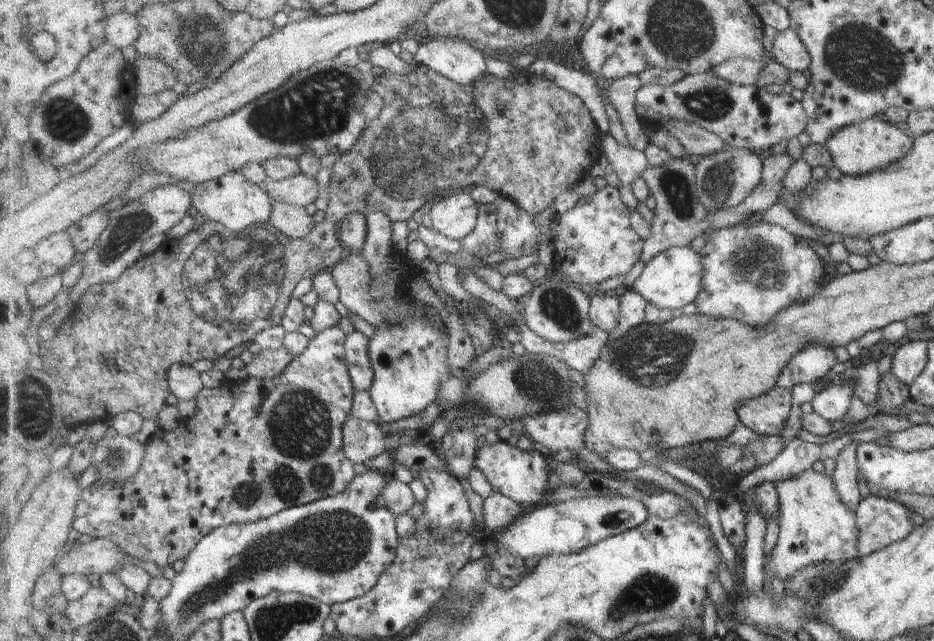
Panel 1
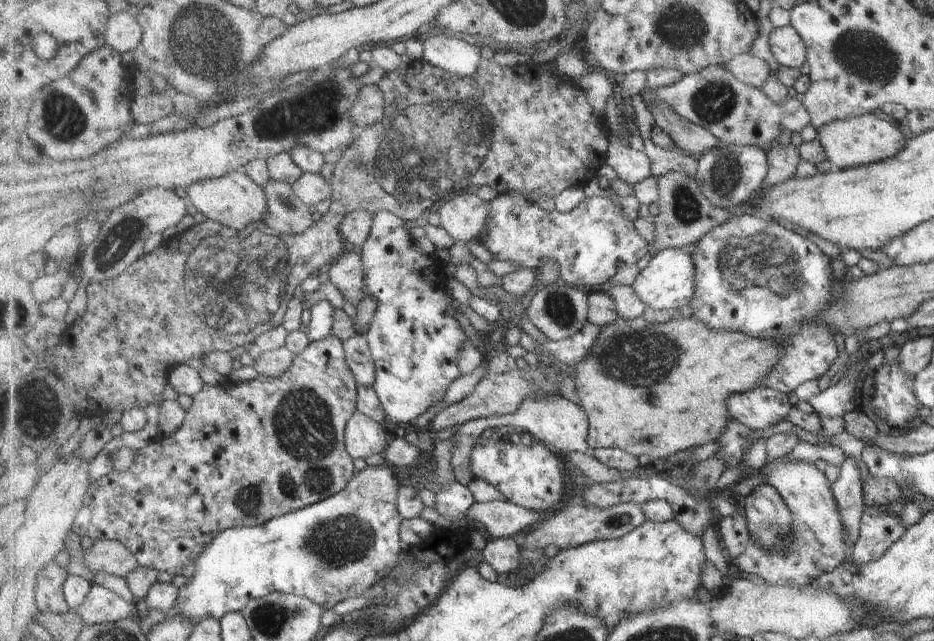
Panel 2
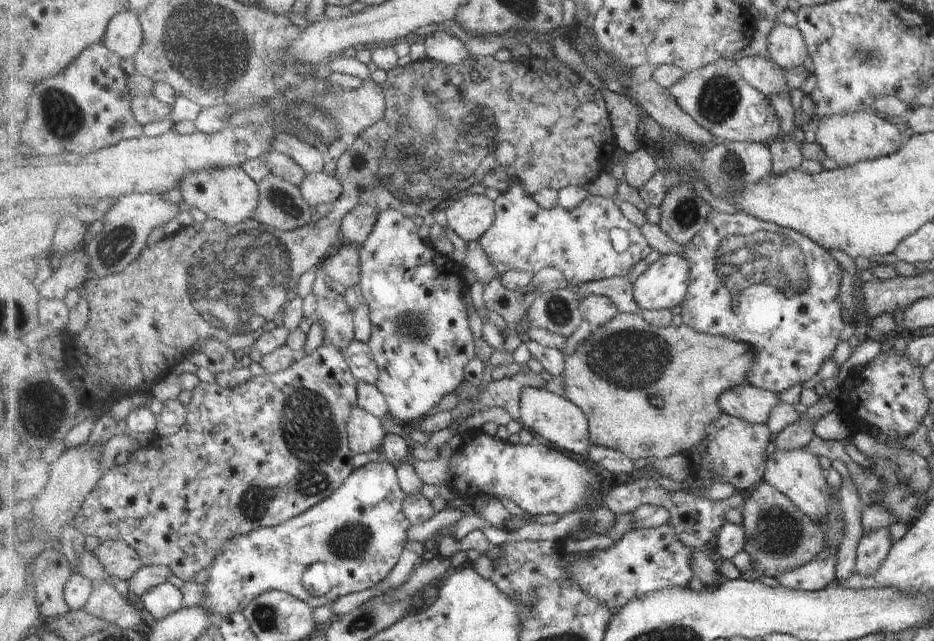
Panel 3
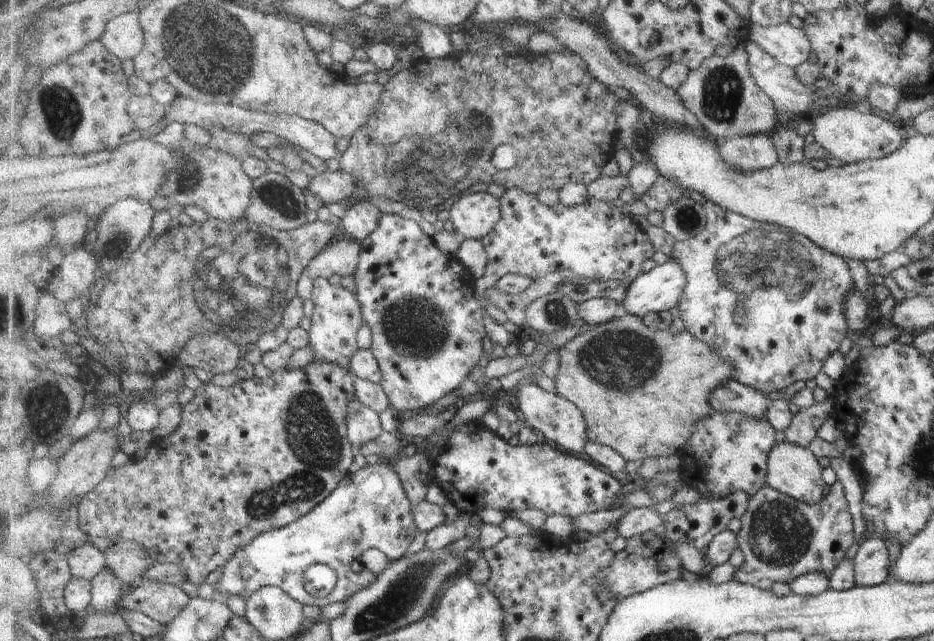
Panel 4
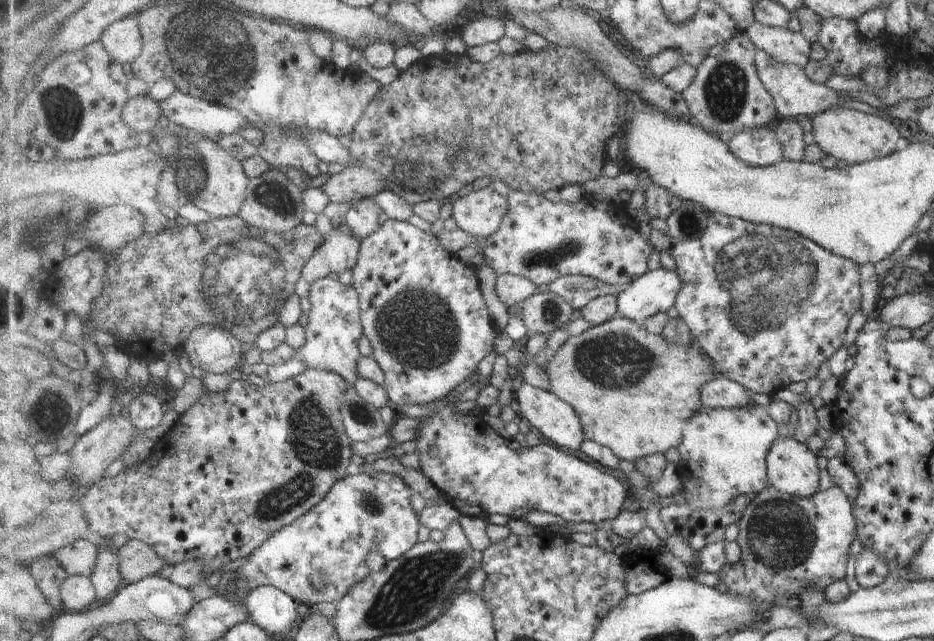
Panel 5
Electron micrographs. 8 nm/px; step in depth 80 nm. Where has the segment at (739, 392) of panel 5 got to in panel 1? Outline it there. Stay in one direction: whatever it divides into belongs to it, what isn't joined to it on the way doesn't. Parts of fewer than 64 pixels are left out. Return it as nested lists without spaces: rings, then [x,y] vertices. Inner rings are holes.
[[[775,387],[769,392],[744,400],[737,414],[744,426],[755,433],[777,435],[791,414],[791,390]]]

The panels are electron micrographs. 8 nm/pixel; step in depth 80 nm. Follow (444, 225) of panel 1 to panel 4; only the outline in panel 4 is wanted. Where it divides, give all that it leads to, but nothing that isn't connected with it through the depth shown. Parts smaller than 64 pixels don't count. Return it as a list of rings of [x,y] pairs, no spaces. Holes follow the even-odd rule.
[[[488,190],[462,196],[449,210],[455,230],[466,239],[482,239],[501,220],[500,199]]]

